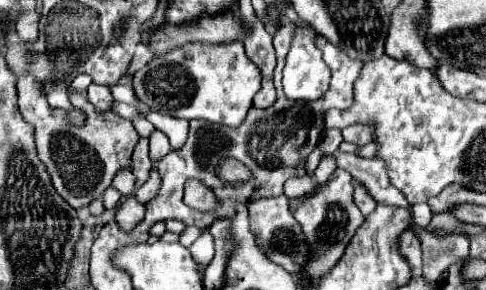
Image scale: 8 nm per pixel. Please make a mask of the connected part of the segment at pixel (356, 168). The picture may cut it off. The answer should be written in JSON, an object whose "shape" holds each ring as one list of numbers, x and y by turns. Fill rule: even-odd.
{"shape":[[342,151,332,153,332,157,336,159,336,165,340,169,346,169,356,181,364,183,374,199,386,205,398,205,398,207,410,209,410,203,406,201,406,197,394,185,390,185,384,161,376,157,361,158,353,153,342,153]]}

